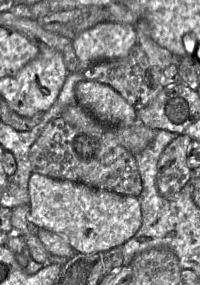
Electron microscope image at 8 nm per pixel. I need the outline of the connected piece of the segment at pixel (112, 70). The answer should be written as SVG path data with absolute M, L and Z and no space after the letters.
M135 44L129 54L120 59L100 61L83 71L86 80L107 84L118 92L135 110L151 103L164 88L161 84L162 71L152 66L143 50Z

